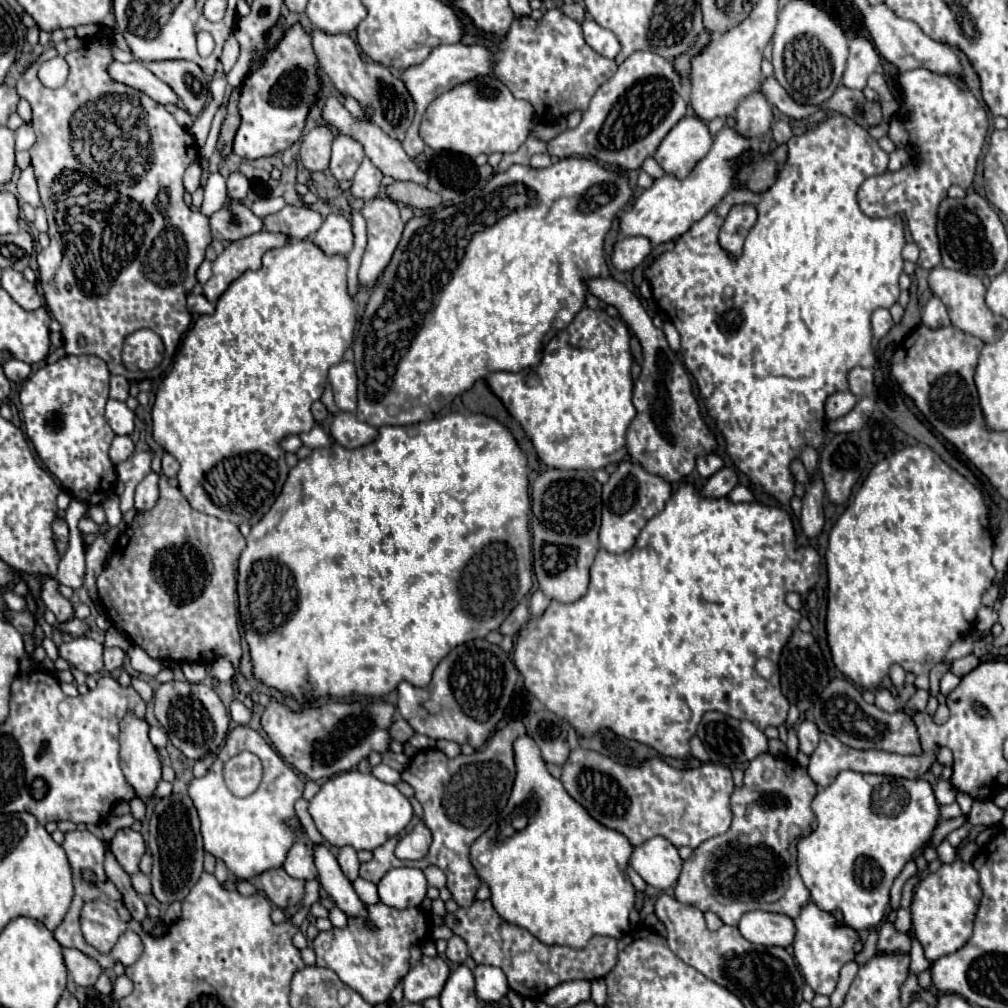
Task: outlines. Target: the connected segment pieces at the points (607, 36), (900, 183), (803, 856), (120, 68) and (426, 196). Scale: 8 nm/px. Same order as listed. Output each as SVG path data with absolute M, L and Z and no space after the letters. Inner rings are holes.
M586 19L586 21L582 23L582 31L584 31L586 43L588 43L596 53L600 53L602 57L614 59L614 57L620 53L620 43L618 43L616 35L614 35L610 29L600 27L594 19Z
M926 69L900 73L898 85L904 93L900 115L910 133L910 141L920 149L918 157L904 169L886 173L886 179L866 179L858 191L858 203L868 217L904 215L916 245L920 247L918 265L932 269L940 263L936 237L938 203L946 197L950 185L962 189L972 185L976 163L988 133L988 115L971 91L960 89L950 77L934 75Z
M842 771L836 781L818 791L812 803L818 827L798 843L798 871L808 887L812 901L824 911L842 909L844 923L856 931L872 929L882 919L890 905L890 887L914 851L930 839L938 819L940 805L934 791L924 779L902 779L890 775L864 775Z
M112 61L106 71L114 81L124 83L128 87L134 87L134 89L146 93L148 97L152 97L160 105L166 105L166 103L176 105L178 103L178 97L174 95L174 91L170 91L170 87L166 83L162 83L152 71L148 71L148 67L144 63L138 63L138 61L130 61L130 63Z
M394 181L386 187L386 193L396 203L404 203L414 209L434 209L442 203L438 193L432 193L424 185L416 185L412 181Z

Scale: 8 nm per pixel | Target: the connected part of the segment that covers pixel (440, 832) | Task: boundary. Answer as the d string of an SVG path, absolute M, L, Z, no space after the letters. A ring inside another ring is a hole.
M510 721L504 729L496 731L486 747L482 751L476 751L472 755L458 755L454 759L446 757L438 749L426 749L412 757L408 769L402 773L402 779L410 783L416 791L416 799L424 807L424 825L432 833L432 845L424 859L420 861L400 861L394 855L396 843L414 829L420 819L412 819L410 825L398 833L396 837L388 839L384 845L374 849L374 859L360 865L360 877L378 883L390 869L394 867L418 867L426 869L428 865L440 867L448 877L448 889L452 891L452 897L460 907L470 907L476 899L476 891L482 885L480 877L476 875L472 863L470 863L470 845L496 821L500 811L506 807L506 801L510 797L514 777L516 777L516 765L514 765L514 751L512 743L514 739L526 735L526 727L522 721Z

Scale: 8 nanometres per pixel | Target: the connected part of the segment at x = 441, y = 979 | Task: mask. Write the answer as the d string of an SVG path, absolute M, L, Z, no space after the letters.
M422 957L404 977L404 999L410 1003L422 1003L430 997L438 997L450 975L450 967L442 957Z

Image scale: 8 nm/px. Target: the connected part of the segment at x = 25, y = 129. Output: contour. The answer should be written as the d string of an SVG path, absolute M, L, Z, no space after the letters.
M30 123L20 125L20 127L14 131L14 135L16 135L16 151L28 151L28 149L34 145L36 135L34 135Z

